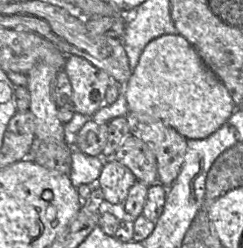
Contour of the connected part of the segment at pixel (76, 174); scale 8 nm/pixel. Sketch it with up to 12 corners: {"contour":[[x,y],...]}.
{"contour":[[66,137],[72,151],[74,187],[97,183],[108,158],[83,153],[76,137]]}

